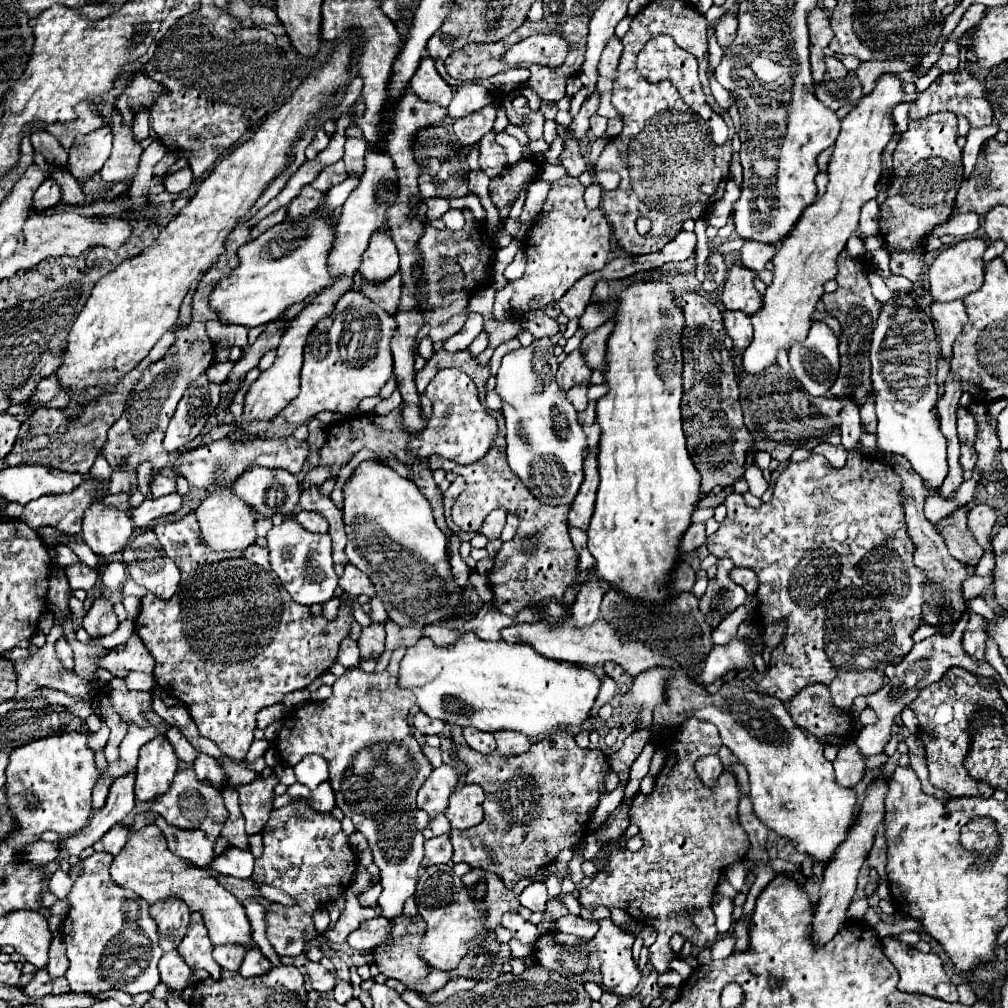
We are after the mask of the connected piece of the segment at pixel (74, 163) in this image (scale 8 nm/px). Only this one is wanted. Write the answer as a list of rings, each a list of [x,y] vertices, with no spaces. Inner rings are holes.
[[[101,127],[87,135],[77,135],[69,149],[69,171],[79,181],[87,181],[103,167],[111,153],[111,127]]]

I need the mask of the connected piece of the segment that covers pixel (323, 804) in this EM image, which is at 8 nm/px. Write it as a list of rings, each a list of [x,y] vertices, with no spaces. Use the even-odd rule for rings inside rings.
[[[323,781],[309,797],[309,805],[321,813],[327,813],[331,809],[335,809],[335,793],[331,789],[329,781]]]

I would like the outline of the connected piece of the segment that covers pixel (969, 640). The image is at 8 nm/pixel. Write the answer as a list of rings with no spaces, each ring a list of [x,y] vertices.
[[[971,613],[971,619],[965,627],[965,633],[963,633],[963,649],[969,657],[975,657],[979,661],[985,661],[985,645],[987,641],[987,635],[985,635],[985,619],[981,615],[975,615]]]

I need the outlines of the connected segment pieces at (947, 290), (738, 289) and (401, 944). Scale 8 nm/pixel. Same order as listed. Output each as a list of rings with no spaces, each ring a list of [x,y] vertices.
[[[969,237],[969,239],[961,239],[959,243],[945,247],[945,251],[941,251],[937,255],[937,259],[933,261],[933,265],[929,267],[929,295],[933,297],[933,301],[939,303],[949,303],[955,299],[965,299],[969,293],[973,293],[975,289],[979,289],[979,285],[983,285],[983,253],[987,249],[987,243],[979,237]]]
[[[733,263],[727,269],[727,279],[723,283],[721,289],[721,301],[727,309],[739,309],[747,315],[755,313],[755,309],[759,309],[761,305],[761,293],[757,293],[753,279],[755,279],[755,271]]]
[[[405,915],[393,919],[391,937],[375,949],[375,963],[379,971],[385,977],[399,979],[405,985],[425,979],[431,973],[431,967],[419,955],[423,935],[423,919],[407,919]]]

